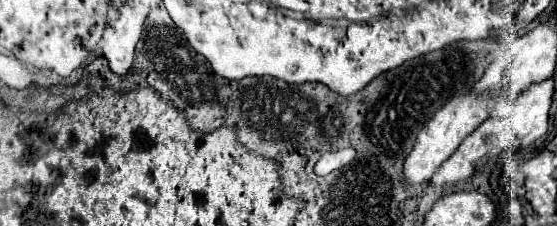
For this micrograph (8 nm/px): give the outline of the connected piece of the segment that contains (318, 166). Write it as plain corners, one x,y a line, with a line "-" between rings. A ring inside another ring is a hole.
351,147
339,149
339,151
331,151
331,153
325,153
325,155
315,163
313,171
315,171
317,175
321,175
321,177
323,177
323,175
329,175
331,171
335,171
335,169
347,165
353,157
355,157
355,151
353,151

